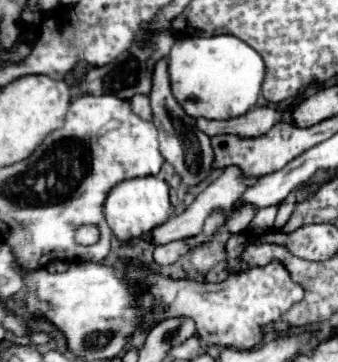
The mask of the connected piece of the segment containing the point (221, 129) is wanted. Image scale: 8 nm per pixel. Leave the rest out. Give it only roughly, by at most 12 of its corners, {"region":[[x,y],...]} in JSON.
{"region":[[270,106],[250,108],[224,122],[196,118],[206,136],[254,138],[278,120]]}

